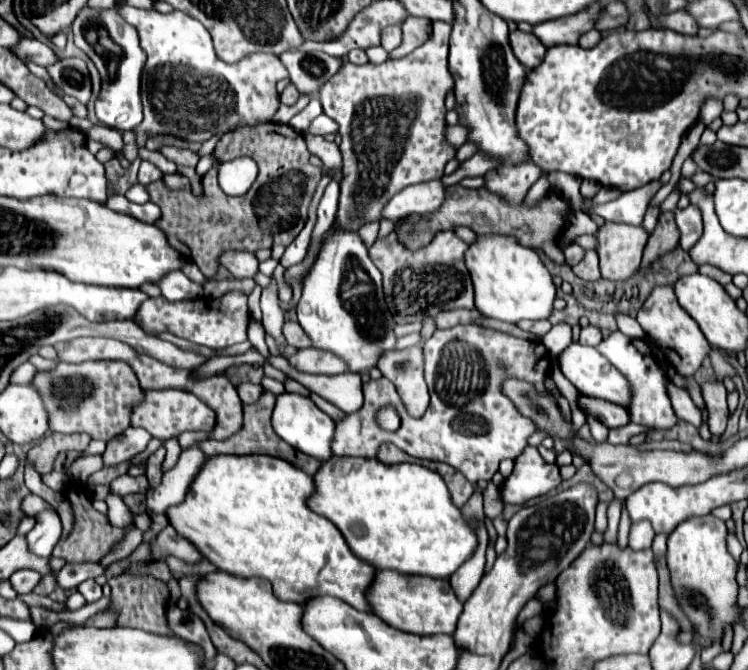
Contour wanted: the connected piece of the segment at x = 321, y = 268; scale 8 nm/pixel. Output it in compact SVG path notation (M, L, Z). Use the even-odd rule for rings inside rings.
M334 231L322 241L318 259L304 279L304 291L296 311L298 323L314 341L314 347L340 355L350 371L364 373L376 367L382 353L394 349L396 323L386 313L382 275L368 257L368 249L360 243L358 233Z

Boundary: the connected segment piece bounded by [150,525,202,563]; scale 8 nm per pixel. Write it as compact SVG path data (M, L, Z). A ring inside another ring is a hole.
M172 525L158 533L158 537L150 545L150 551L154 561L164 561L168 555L172 555L186 563L196 563L202 557L200 551L190 541L180 537Z

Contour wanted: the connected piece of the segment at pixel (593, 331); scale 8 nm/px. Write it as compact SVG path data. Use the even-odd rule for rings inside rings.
M588 325L588 327L582 329L582 333L580 333L580 343L582 343L582 345L592 345L592 347L596 347L600 341L602 341L602 333L600 333L598 327Z

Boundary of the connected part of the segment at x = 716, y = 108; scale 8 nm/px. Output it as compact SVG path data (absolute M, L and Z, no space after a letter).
M708 97L702 103L702 111L700 111L700 121L704 125L712 123L716 117L720 117L720 99L718 97Z

